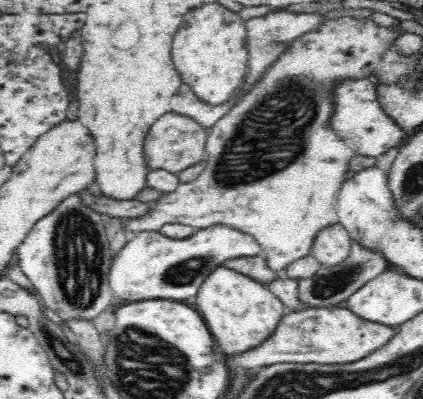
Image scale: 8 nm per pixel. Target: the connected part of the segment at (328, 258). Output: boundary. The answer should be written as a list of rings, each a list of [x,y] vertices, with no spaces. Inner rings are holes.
[[[339,223],[323,228],[313,238],[309,255],[322,266],[336,266],[350,254],[354,242]]]

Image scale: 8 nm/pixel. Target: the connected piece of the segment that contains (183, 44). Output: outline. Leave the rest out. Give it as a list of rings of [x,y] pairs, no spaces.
[[[218,2],[205,3],[183,16],[181,27],[172,36],[171,62],[179,78],[206,104],[226,103],[246,74],[248,50],[242,36],[245,20]]]

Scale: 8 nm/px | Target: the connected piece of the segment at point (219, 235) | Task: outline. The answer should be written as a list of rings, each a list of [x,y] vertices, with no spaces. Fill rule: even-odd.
[[[222,223],[197,228],[185,239],[166,237],[158,231],[140,231],[114,255],[110,265],[109,283],[120,299],[139,301],[162,299],[188,302],[197,292],[205,276],[225,260],[261,254],[261,247],[252,235]]]

